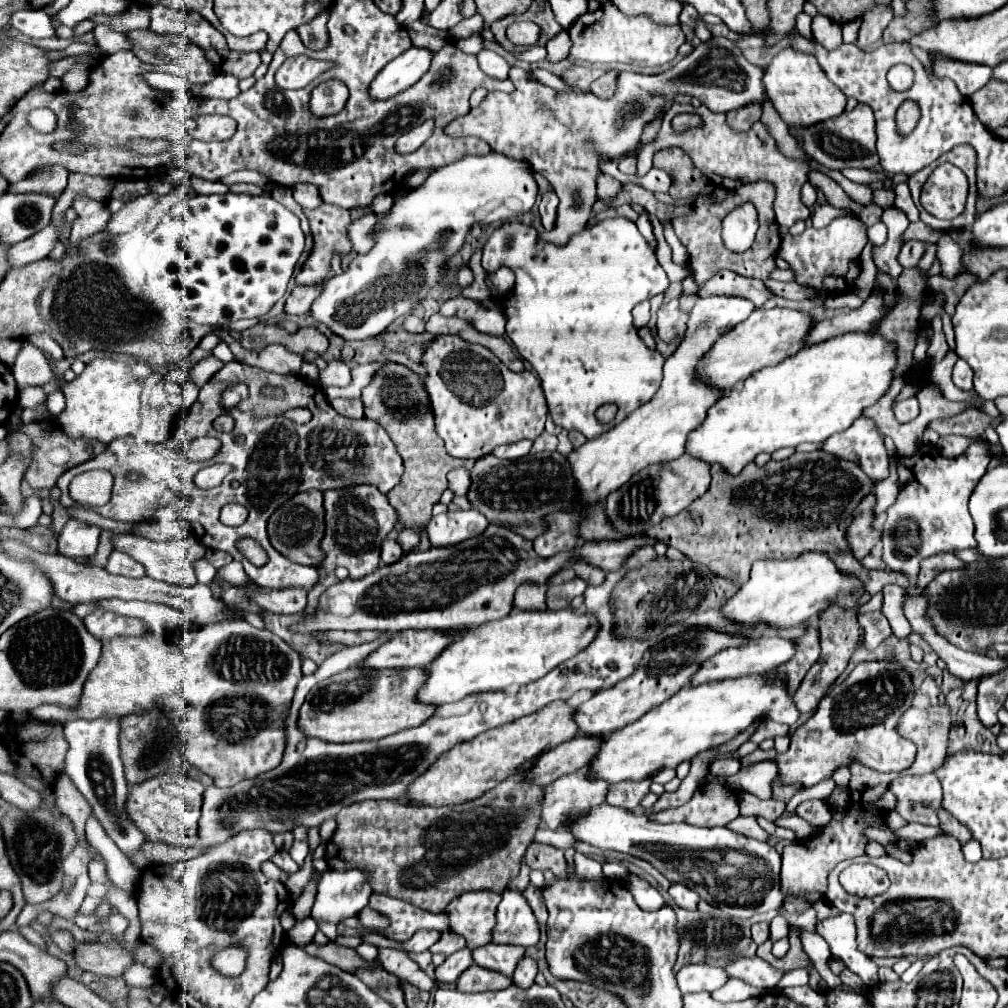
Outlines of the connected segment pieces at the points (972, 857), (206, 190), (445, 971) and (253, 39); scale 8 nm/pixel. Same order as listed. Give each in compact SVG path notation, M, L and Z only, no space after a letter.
M968 840L968 842L962 846L962 852L964 852L964 858L966 858L968 862L978 862L978 860L982 858L980 846L978 846L978 842L974 842L974 840Z
M192 177L189 185L196 191L196 195L225 194L229 187L220 182L212 182L198 177Z
M468 948L458 950L458 952L450 954L442 966L436 968L436 980L444 982L444 984L456 982L458 976L460 976L470 964L474 964L474 962L472 962L472 954L470 954L470 950L468 950Z
M224 34L230 50L234 52L258 52L258 50L264 50L266 46L266 34L254 34L254 36L248 36L248 38L234 38L230 34Z

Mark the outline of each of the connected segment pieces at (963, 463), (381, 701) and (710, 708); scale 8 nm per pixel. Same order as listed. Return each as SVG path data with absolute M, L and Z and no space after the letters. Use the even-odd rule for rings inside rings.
M980 442L980 446L970 446L958 458L948 460L938 454L936 462L928 464L928 468L920 472L920 480L916 480L912 486L900 484L900 494L888 508L882 530L884 562L888 570L902 572L914 582L922 558L938 552L954 552L978 546L974 538L974 522L968 512L968 498L978 480L986 474L990 460L992 450L986 442ZM908 522L916 526L916 532L900 532L900 526L906 526Z
M350 668L320 684L316 684L300 708L298 726L306 736L316 736L326 742L380 740L406 728L426 722L438 706L424 706L414 698L418 686L426 682L426 668L406 670L374 670Z
M746 674L738 678L728 678L728 680L704 682L698 686L684 686L682 690L678 690L678 694L674 694L672 698L668 698L666 702L662 702L660 706L644 714L638 722L632 722L622 730L616 730L610 736L606 736L598 756L590 762L588 770L592 778L602 778L610 784L624 782L624 780L644 780L664 768L676 768L680 762L692 760L696 754L704 750L722 746L742 730L752 726L754 722L770 718L772 722L792 726L798 720L798 716L800 712L796 710L792 694L788 694L782 678L768 678L764 674Z

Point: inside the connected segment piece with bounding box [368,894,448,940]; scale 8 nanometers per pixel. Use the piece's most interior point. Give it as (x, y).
(405, 919)

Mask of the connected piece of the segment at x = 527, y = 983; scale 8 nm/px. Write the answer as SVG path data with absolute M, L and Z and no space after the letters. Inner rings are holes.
M524 956L524 958L518 962L518 966L516 966L516 972L514 972L514 976L512 976L512 982L514 982L516 986L520 986L520 988L530 988L530 986L534 984L536 974L538 974L538 964L536 964L536 960Z

